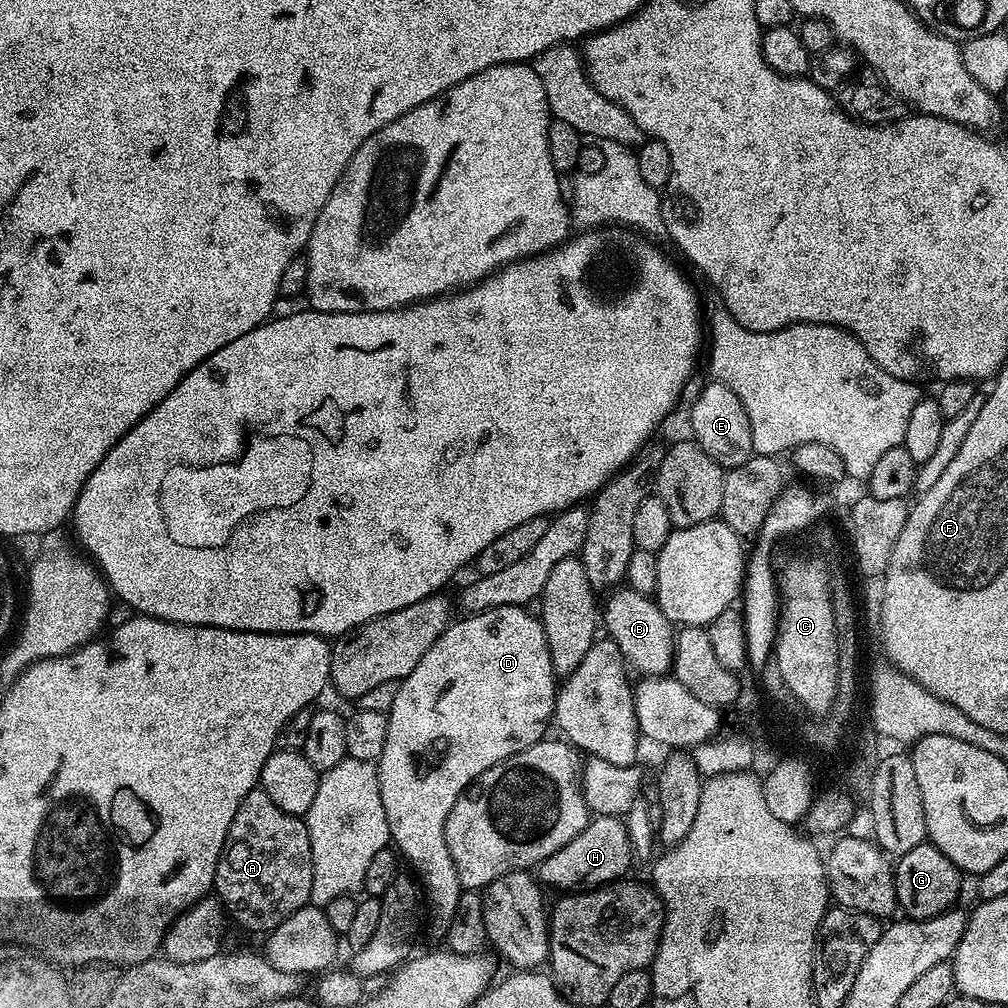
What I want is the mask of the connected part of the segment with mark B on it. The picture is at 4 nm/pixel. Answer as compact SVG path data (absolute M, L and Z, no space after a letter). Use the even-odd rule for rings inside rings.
M617 586L607 593L608 601L602 604L602 628L618 644L629 669L641 677L667 676L672 671L677 629L662 614L655 599L627 586Z

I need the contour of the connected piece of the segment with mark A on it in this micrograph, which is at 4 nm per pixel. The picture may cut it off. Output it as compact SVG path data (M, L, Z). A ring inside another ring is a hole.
M254 790L246 794L238 814L234 814L234 822L230 822L216 867L214 892L227 915L252 932L273 932L294 910L311 901L313 878L307 823L299 816L278 810L265 792Z

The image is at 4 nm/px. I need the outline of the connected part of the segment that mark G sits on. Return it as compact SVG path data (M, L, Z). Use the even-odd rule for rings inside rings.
M930 842L914 846L914 850L906 850L895 861L896 902L899 911L909 920L925 920L941 916L957 903L960 896L960 869Z

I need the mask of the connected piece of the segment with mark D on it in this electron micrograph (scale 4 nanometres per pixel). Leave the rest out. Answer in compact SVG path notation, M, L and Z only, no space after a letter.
M502 606L463 618L449 624L438 642L426 650L422 662L410 670L405 680L399 681L398 698L394 698L394 706L387 712L386 747L378 761L382 806L390 826L391 843L405 861L408 859L416 867L414 876L426 901L427 919L428 916L432 919L432 932L440 937L448 931L462 891L454 858L446 850L446 818L450 818L454 802L490 766L545 739L544 731L553 719L558 689L544 627L528 613L527 607Z

